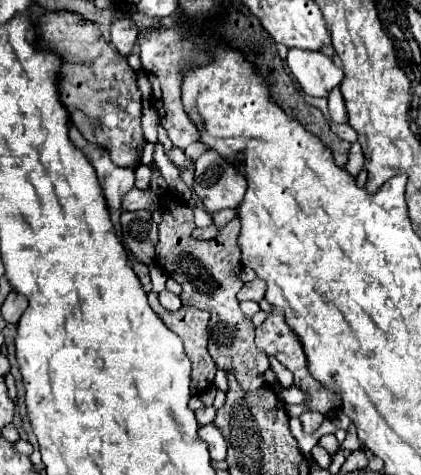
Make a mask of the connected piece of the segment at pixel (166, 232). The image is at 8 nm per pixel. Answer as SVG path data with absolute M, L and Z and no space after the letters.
M171 192L161 196L163 216L159 222L159 242L157 242L157 264L165 268L169 278L177 280L183 286L181 300L183 304L191 304L203 308L211 314L209 322L209 352L215 360L217 368L233 374L243 390L257 390L265 384L263 372L269 368L269 360L263 352L257 350L253 344L253 330L249 318L245 318L239 310L239 300L235 298L237 292L243 288L241 280L241 262L239 262L239 220L231 220L213 240L195 240L191 236L193 224L193 210L187 202L179 202L179 198Z

